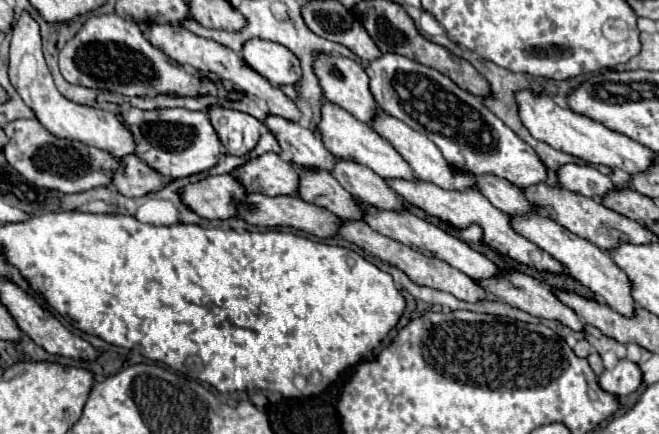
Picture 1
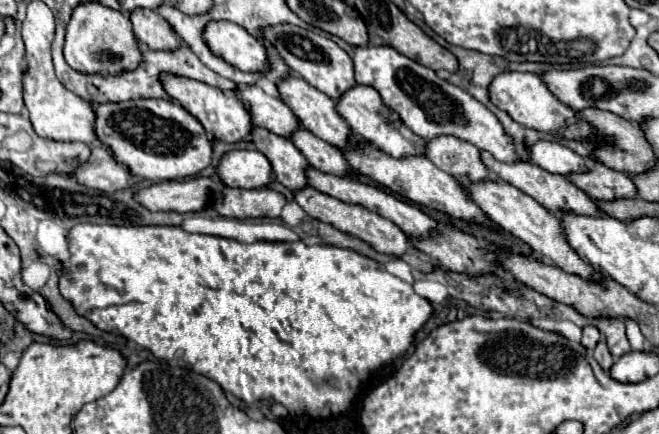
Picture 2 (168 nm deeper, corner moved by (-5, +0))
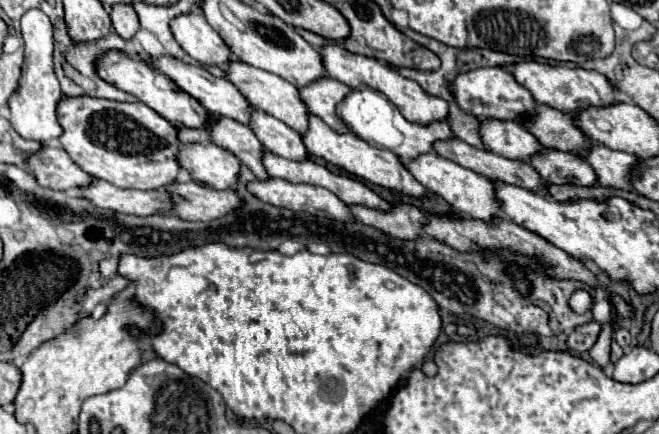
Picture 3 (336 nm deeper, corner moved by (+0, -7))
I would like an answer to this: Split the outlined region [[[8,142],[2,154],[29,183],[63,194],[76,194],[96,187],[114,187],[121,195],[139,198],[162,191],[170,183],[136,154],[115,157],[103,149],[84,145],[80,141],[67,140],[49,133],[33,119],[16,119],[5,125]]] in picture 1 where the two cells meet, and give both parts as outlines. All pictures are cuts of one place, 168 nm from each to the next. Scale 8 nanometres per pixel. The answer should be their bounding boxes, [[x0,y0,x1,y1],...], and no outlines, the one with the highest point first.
[[2,119,120,194],[113,154,170,198]]

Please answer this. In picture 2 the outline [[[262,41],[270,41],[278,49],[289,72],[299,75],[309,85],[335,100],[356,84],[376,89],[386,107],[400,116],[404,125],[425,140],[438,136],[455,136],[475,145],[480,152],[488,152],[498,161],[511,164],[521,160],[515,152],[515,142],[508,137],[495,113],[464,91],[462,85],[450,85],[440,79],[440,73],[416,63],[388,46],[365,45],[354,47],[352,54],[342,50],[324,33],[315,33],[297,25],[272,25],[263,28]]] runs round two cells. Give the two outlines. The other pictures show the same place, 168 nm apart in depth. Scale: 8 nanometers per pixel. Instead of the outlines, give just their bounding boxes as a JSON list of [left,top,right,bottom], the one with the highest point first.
[[259,22,357,100],[352,45,521,164]]

